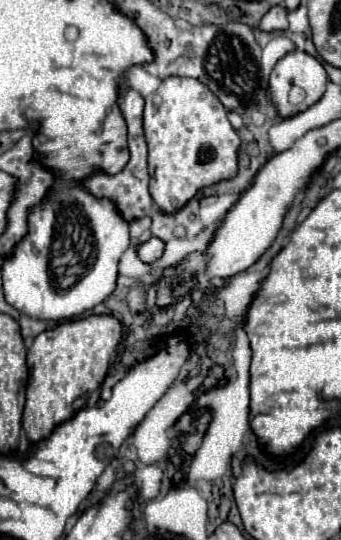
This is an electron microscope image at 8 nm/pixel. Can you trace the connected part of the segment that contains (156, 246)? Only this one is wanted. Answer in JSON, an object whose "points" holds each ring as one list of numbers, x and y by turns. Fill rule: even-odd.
{"points":[[150,237,148,241,144,241,144,243,140,243,138,245,138,257,142,259,142,261,156,261,156,259,160,259,162,257,162,253,164,253,164,241,162,239,158,239,158,237]]}

